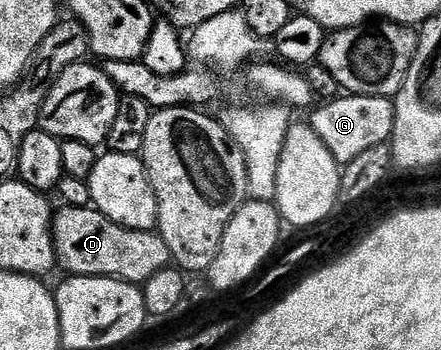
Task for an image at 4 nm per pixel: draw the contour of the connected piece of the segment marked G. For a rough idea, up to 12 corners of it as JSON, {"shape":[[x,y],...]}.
{"shape":[[339,95],[308,124],[339,163],[387,144],[389,97]]}

